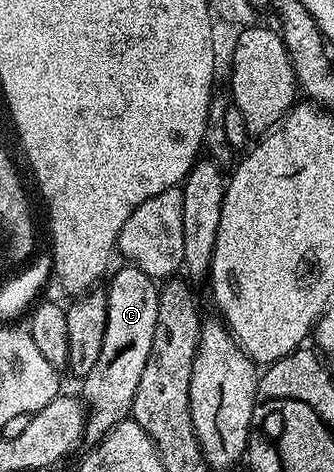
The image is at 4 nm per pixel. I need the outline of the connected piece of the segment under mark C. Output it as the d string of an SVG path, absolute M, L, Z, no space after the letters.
M122 263L116 269L109 274L110 285L105 286L104 347L92 371L88 371L88 375L80 381L80 397L88 410L84 437L90 443L101 441L111 427L131 416L136 387L140 387L140 375L144 375L144 363L148 363L148 355L152 351L152 335L156 331L159 286L155 278L144 275L140 267L129 263Z

